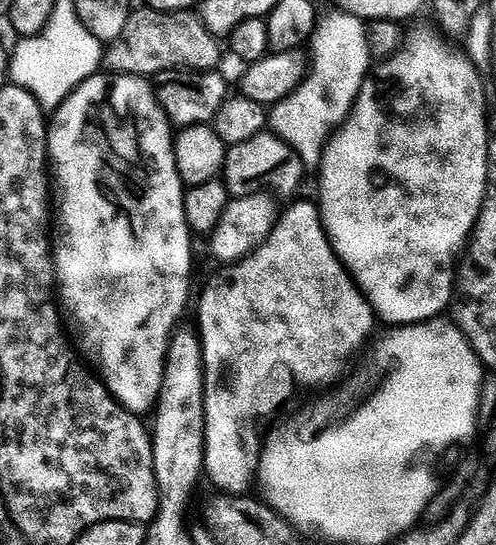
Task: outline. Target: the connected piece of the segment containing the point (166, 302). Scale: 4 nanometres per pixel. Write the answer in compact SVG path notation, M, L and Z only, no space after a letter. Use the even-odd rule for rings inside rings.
M97 74L91 76L89 80L79 84L79 86L61 102L59 108L51 113L50 123L48 125L48 159L50 161L50 172L54 177L55 195L56 192L60 195L60 224L65 228L64 244L59 245L57 243L54 248L54 267L56 270L58 296L62 301L63 311L67 313L67 315L69 312L69 314L72 315L73 322L76 323L76 340L74 336L74 344L78 349L79 355L83 357L85 361L93 360L93 362L100 367L100 369L98 369L98 375L100 379L104 381L104 385L108 387L108 391L111 392L112 397L115 398L127 412L135 412L137 414L145 414L144 412L151 413L157 405L157 400L160 396L160 391L162 390L163 372L167 362L168 348L171 345L172 337L178 328L176 323L183 318L184 311L188 308L188 295L192 292L192 240L194 240L194 233L191 228L188 227L186 210L184 209L186 185L181 182L180 175L178 174L178 166L176 165L174 128L169 121L168 115L162 110L162 106L156 100L156 88L153 87L153 85L150 86L148 84L151 83L149 83L149 81L143 76L118 76L115 74Z

